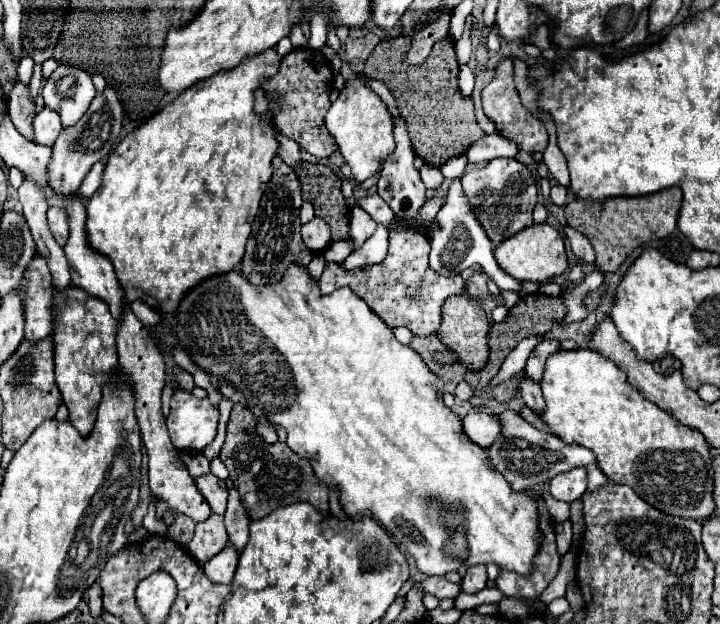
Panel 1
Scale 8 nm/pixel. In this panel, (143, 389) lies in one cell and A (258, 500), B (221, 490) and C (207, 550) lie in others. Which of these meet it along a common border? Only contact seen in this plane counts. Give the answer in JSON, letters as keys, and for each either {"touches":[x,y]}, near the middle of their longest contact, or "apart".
{"A":"apart","B":{"touches":[202,495]},"C":{"touches":[204,519]}}

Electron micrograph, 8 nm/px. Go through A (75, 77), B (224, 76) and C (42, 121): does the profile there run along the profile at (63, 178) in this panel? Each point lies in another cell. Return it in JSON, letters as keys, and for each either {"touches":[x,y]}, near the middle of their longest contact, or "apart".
{"A":{"touches":[83,114]},"B":{"touches":[113,148]},"C":{"touches":[57,136]}}

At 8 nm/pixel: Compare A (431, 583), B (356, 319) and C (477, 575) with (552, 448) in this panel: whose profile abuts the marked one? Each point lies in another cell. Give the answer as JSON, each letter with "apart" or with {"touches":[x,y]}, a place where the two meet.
{"A":"apart","B":{"touches":[505,478]},"C":"apart"}

